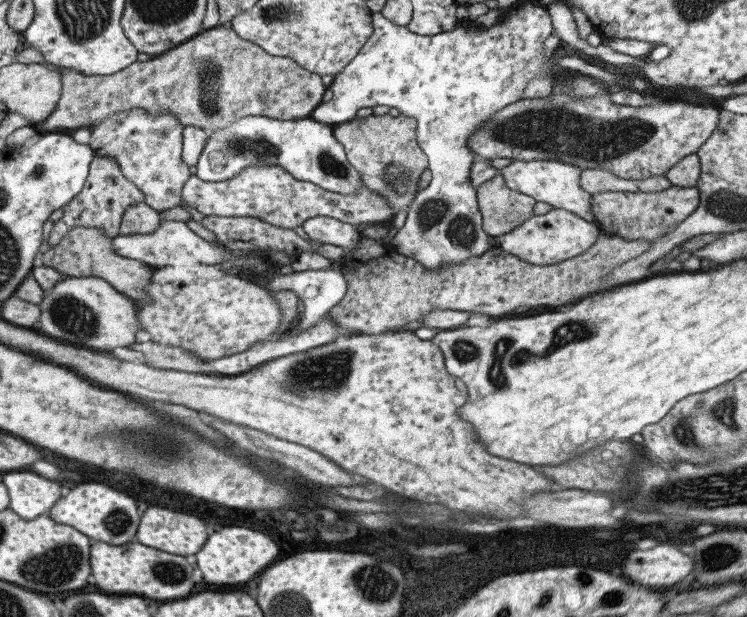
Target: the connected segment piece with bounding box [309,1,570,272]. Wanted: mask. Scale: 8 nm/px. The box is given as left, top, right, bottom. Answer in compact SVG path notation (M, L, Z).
M539 1L538 3L519 3L508 10L506 17L500 23L493 23L493 26L489 28L475 27L471 29L468 27L466 20L462 20L457 23L457 26L449 32L442 32L433 36L421 36L409 32L405 26L395 26L391 21L388 21L383 15L379 13L372 13L372 34L365 41L365 44L359 49L359 52L345 65L345 68L333 75L330 88L332 97L327 102L321 102L312 111L309 118L315 122L334 126L339 123L346 123L348 120L355 118L356 110L359 108L371 108L375 105L387 105L391 108L397 108L401 115L411 117L416 120L416 139L419 148L423 151L423 154L427 157L427 171L431 173L431 180L427 187L416 191L416 195L413 196L411 204L407 206L406 219L401 228L397 231L393 231L390 240L390 246L393 246L397 254L407 256L411 260L415 260L417 264L423 266L423 270L429 270L429 272L435 272L435 270L441 270L441 268L451 268L451 266L457 266L465 260L469 260L471 256L479 256L483 252L487 252L491 248L494 238L487 236L482 229L482 216L478 209L476 187L471 184L469 180L470 168L473 162L473 156L475 153L470 151L468 144L468 138L482 125L490 119L498 110L501 110L508 104L513 104L521 99L526 84L536 76L546 76L551 78L552 81L555 78L561 77L561 75L567 75L570 71L560 68L554 64L555 58L551 58L551 52L548 52L543 47L545 38L551 35L553 28L551 28L551 21L548 12L544 5Z

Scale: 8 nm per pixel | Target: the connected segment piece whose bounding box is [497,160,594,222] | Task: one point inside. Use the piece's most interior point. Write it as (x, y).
(550, 181)

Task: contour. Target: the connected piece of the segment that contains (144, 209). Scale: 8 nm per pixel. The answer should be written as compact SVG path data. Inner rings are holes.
M144 202L128 206L119 225L119 235L149 235L159 226L161 219L156 210Z

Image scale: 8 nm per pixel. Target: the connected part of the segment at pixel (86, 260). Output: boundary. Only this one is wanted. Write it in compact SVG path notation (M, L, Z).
M74 226L53 247L46 247L38 257L36 265L47 266L70 277L96 276L110 284L117 292L135 302L147 301L144 286L150 281L152 268L134 259L113 253L111 238L103 235L100 228Z

